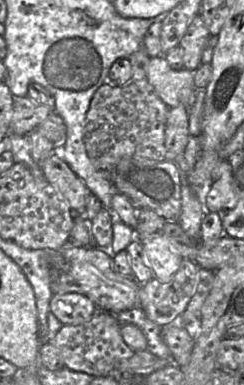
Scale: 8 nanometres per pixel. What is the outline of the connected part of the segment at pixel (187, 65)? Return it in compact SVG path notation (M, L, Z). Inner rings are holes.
M195 16L179 43L183 49L184 69L195 71L199 67L210 36L202 17Z

